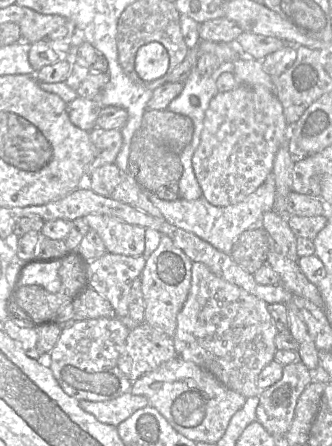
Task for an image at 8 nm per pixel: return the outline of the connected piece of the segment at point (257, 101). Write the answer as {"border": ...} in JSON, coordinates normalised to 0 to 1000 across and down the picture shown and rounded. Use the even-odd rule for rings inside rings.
{"border":[[[720,188],[687,206],[651,211],[620,247],[602,321],[578,352],[590,401],[608,439],[642,462],[681,464],[732,451],[822,383],[831,341],[870,312],[870,287],[852,238],[822,204],[792,193]]]}

